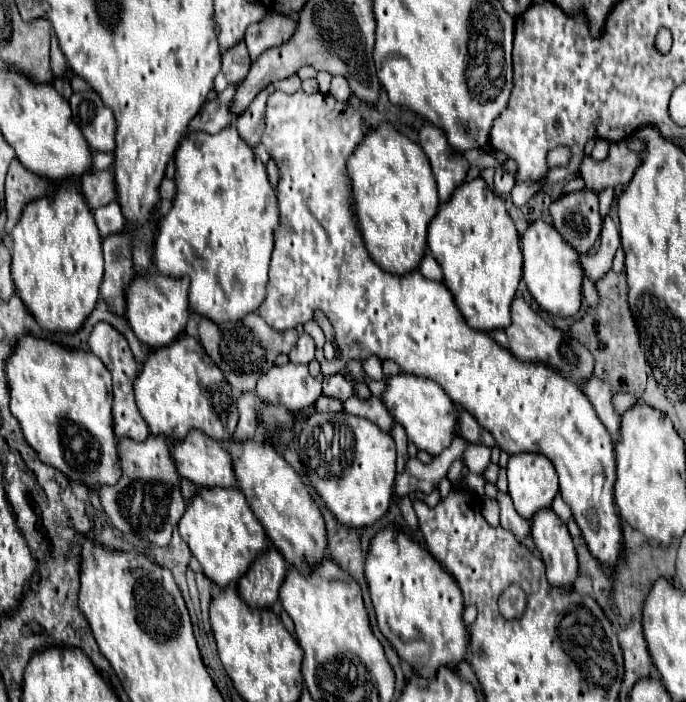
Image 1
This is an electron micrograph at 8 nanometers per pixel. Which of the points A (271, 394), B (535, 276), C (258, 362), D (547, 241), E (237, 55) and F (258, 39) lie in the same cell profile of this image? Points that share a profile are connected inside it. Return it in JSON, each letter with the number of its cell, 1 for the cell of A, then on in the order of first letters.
{"A":1,"B":2,"C":3,"D":2,"E":4,"F":5}

